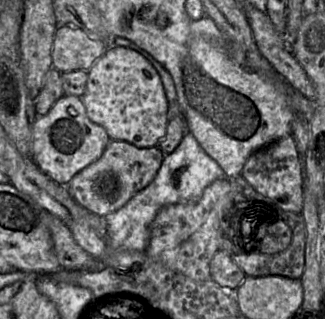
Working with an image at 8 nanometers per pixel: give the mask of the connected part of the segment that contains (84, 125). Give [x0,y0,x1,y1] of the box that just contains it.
[31,95,110,186]

